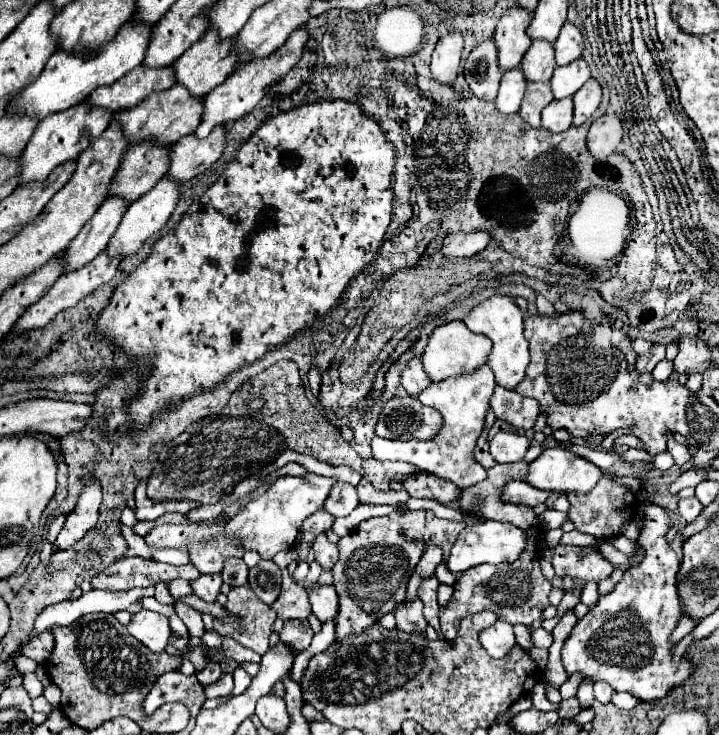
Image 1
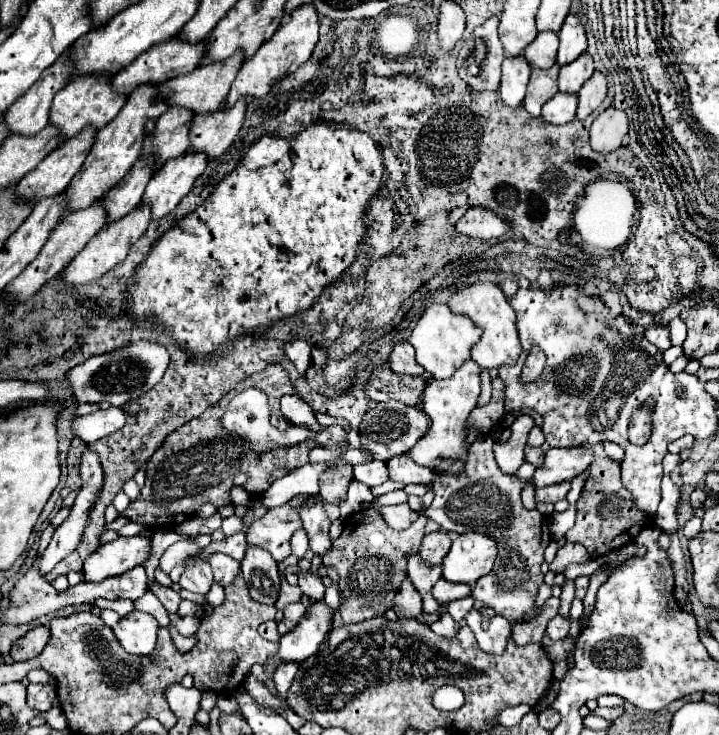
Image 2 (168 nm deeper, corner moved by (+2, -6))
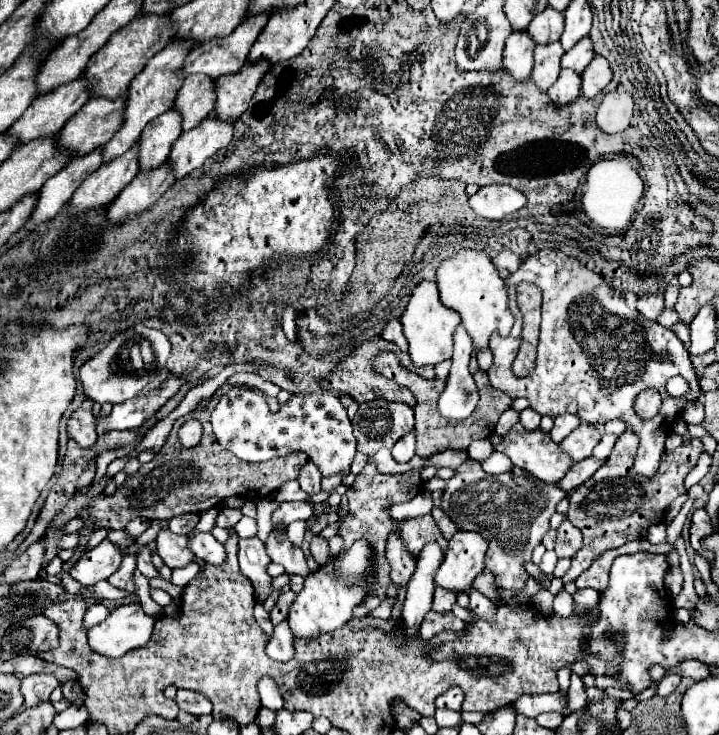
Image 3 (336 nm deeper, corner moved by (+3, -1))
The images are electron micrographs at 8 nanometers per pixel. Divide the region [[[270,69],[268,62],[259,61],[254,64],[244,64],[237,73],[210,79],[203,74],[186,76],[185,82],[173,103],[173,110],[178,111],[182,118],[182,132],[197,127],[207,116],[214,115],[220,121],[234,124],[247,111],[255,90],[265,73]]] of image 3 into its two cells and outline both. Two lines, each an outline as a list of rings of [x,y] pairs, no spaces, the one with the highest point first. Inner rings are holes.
[[[259,61],[254,64],[244,64],[237,73],[216,79],[213,115],[220,121],[236,123],[247,111],[249,101],[269,69],[268,62]]]
[[[203,74],[186,76],[172,107],[181,115],[182,132],[197,127],[203,119],[213,115],[215,82]]]

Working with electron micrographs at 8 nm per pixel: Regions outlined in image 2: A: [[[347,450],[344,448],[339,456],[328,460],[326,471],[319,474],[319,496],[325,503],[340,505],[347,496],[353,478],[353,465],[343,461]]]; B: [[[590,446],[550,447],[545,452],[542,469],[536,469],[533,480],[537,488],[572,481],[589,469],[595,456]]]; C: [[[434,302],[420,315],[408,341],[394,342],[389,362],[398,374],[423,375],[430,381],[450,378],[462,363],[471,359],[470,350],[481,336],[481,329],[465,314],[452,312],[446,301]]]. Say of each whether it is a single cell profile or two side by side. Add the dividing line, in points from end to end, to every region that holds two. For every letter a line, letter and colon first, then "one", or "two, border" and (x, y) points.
A: one
B: one
C: two, border (407, 341), (414, 350), (415, 361), (433, 378)

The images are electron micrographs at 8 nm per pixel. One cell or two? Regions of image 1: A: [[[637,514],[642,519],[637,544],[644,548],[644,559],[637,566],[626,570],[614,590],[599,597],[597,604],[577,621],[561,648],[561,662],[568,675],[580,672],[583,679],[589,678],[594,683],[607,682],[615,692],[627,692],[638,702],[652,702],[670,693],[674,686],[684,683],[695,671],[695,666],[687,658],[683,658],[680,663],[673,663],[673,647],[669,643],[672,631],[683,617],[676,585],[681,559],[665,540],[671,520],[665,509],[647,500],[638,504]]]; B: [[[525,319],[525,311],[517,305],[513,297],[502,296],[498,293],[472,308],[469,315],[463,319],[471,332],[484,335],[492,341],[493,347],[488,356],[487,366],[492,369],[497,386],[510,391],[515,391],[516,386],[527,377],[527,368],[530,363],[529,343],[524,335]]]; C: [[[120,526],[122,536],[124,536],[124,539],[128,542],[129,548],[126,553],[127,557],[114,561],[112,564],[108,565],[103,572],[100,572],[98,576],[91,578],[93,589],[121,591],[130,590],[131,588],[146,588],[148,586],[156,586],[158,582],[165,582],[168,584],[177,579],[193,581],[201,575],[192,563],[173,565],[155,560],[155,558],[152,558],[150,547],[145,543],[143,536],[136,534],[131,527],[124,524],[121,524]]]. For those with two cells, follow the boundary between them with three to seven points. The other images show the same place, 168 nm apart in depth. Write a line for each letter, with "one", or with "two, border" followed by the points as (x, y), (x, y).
A: one
B: one
C: two, border (127, 557), (139, 555), (154, 560)

